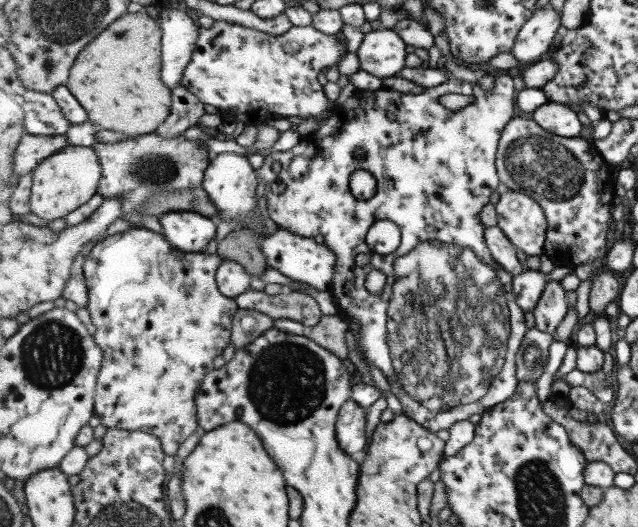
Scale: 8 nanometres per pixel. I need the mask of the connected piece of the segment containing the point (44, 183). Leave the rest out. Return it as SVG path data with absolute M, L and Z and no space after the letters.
M71 144L54 156L44 159L33 173L31 212L46 222L65 219L98 193L103 170L101 156L92 147Z

